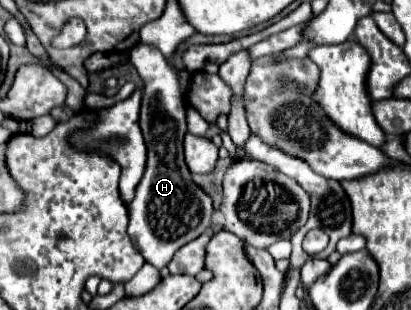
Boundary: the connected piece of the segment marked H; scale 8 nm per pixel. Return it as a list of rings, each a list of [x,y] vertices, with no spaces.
[[[139,44],[131,50],[131,64],[143,80],[139,124],[147,144],[147,170],[135,190],[135,198],[127,206],[127,233],[143,258],[161,270],[171,262],[181,246],[209,230],[213,202],[193,182],[183,158],[183,136],[187,132],[185,98],[181,98],[177,88],[175,70],[165,62],[157,48],[147,44]]]

